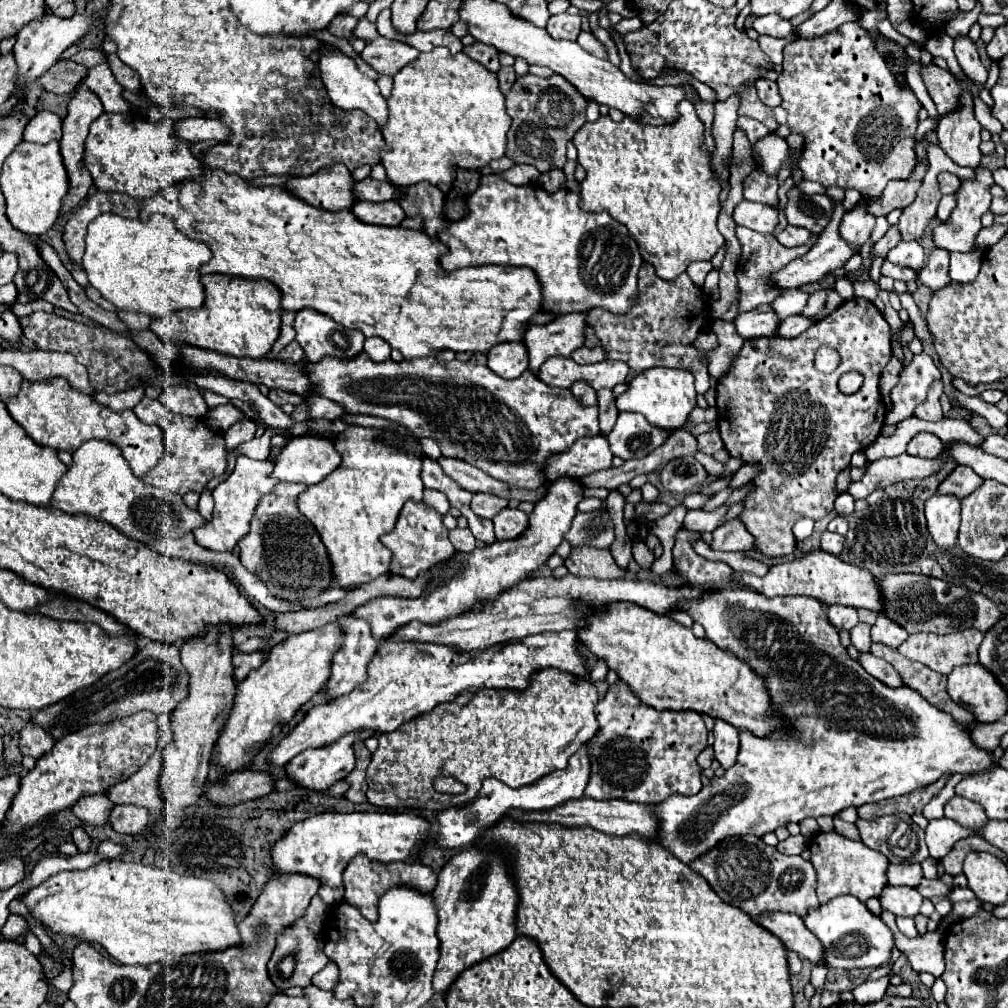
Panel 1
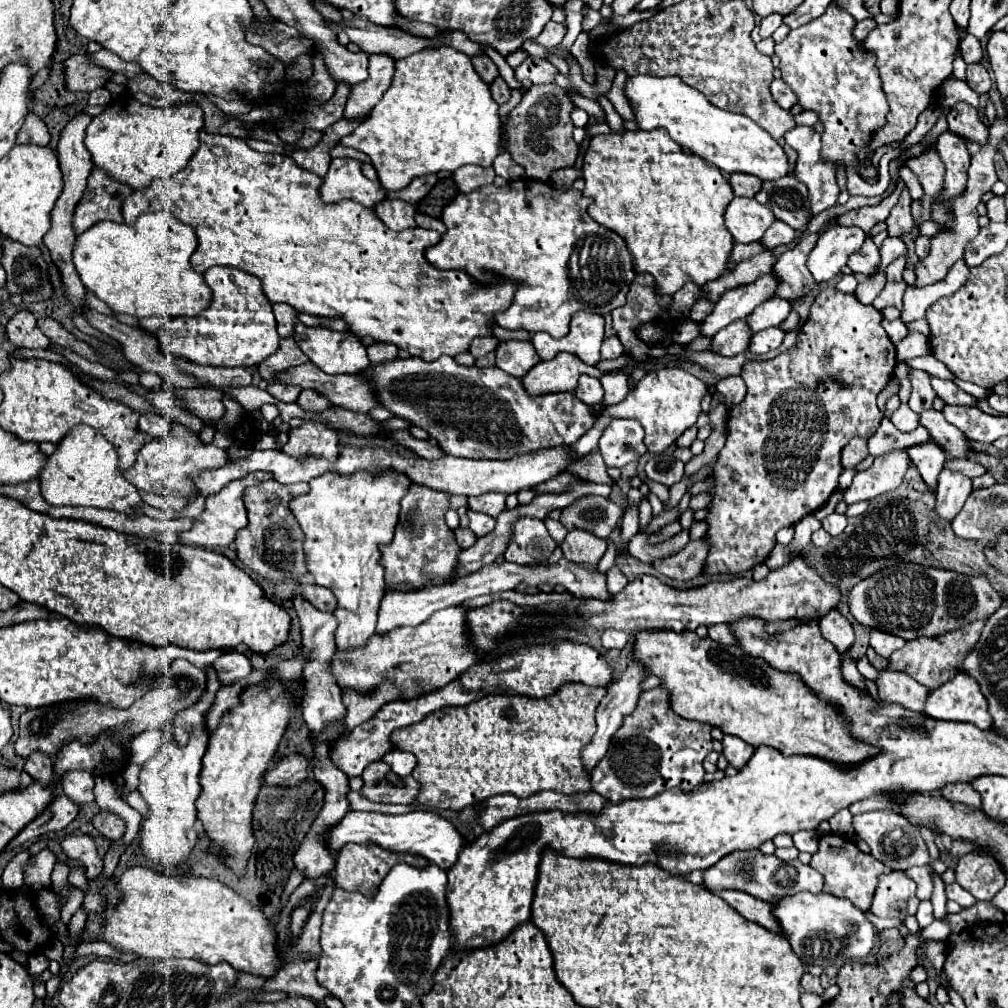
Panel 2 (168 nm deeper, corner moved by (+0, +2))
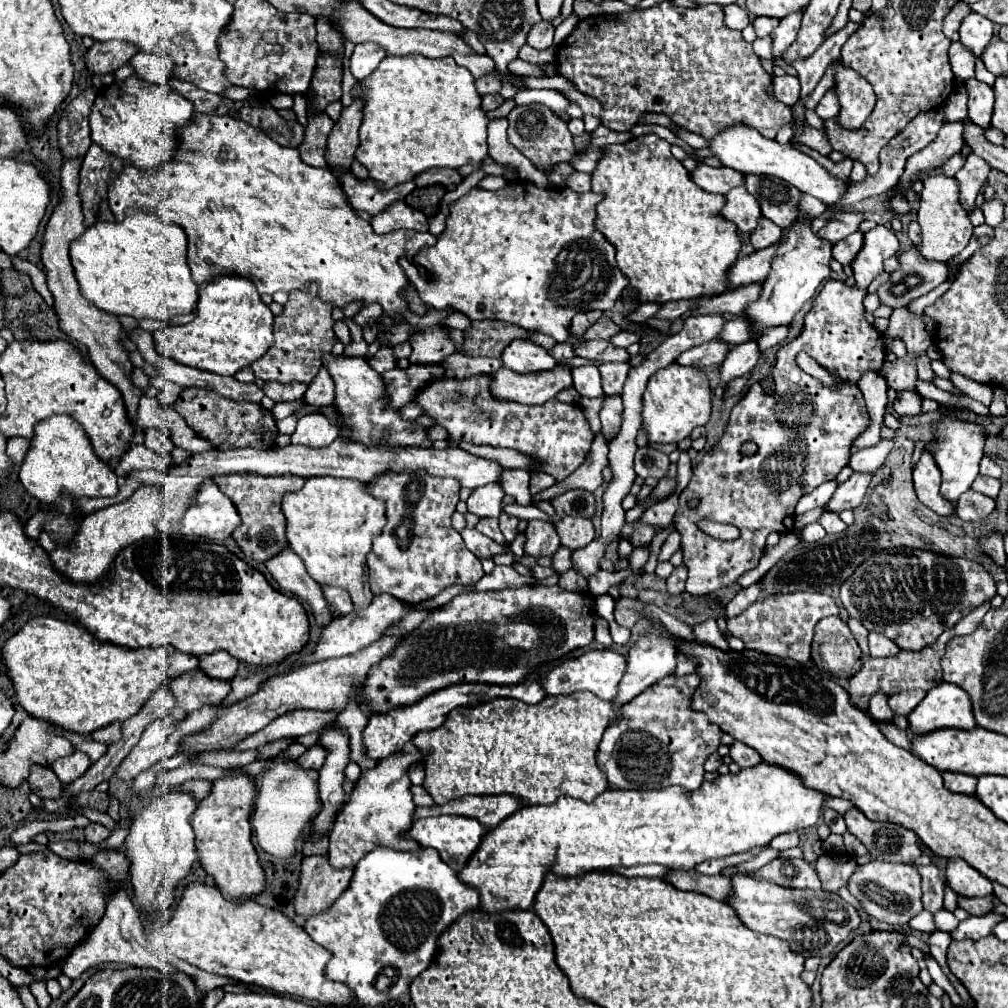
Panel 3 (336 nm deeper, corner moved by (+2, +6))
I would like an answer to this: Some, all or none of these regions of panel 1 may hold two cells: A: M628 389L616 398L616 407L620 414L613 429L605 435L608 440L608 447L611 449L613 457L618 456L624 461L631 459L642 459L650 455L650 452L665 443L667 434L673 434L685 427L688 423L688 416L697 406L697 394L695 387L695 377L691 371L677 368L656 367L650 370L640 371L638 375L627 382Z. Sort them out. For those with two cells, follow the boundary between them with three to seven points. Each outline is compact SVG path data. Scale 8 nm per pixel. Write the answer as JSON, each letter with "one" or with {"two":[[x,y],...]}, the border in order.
{"A":{"two":[[620,413],[622,411],[631,411],[641,414],[652,426],[666,434]]}}

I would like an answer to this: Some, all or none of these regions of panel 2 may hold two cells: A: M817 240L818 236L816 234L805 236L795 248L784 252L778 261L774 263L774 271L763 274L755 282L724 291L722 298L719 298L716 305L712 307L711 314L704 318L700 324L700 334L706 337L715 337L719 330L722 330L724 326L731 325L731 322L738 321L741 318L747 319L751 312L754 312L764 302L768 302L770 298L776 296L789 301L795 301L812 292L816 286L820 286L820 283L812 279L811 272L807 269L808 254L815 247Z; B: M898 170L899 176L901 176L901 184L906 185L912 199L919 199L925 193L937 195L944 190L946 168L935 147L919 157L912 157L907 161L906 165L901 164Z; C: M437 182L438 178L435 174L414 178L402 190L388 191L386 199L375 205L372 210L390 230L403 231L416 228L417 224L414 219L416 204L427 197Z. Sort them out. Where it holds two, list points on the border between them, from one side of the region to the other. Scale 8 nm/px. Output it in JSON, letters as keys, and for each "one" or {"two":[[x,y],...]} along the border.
{"A":{"two":[[774,270],[774,274],[779,281],[775,288],[775,295]]},"B":{"two":[[906,164],[917,176],[925,192]]},"C":{"two":[[386,199],[403,199],[415,205]]}}

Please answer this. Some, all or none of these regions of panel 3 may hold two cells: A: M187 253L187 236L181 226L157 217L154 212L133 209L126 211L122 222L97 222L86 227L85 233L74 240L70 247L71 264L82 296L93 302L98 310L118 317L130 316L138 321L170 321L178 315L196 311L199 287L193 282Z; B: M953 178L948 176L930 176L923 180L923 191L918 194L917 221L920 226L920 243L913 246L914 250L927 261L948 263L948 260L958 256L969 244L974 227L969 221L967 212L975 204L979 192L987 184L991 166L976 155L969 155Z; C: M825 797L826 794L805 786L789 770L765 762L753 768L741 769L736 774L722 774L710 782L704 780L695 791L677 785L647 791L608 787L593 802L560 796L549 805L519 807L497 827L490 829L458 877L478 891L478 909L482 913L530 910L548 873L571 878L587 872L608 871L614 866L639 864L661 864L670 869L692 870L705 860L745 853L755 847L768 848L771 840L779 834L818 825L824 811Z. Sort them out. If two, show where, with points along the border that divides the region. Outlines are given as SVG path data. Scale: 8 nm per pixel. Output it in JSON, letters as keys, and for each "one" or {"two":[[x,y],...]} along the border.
{"A":"one","B":{"two":[[955,176],[959,186],[958,201],[966,211]]},"C":"one"}

